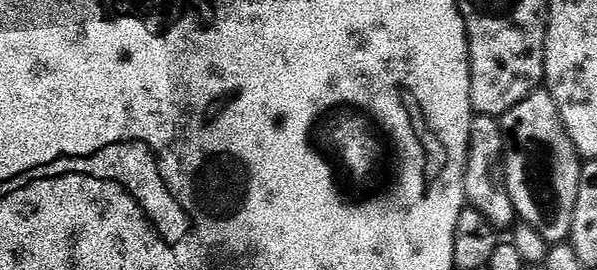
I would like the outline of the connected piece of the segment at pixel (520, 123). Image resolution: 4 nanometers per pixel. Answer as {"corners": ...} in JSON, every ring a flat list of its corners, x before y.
{"corners":[[540,87,528,95,517,107,503,114,501,118,503,130,503,152,505,165,507,161,507,177,505,184,507,193,513,199,515,216,522,224,529,225,544,237,548,243,563,243,570,238,573,223,573,207,577,199,581,158,575,152,573,143,565,131,559,118,557,103,553,103,551,94]]}

